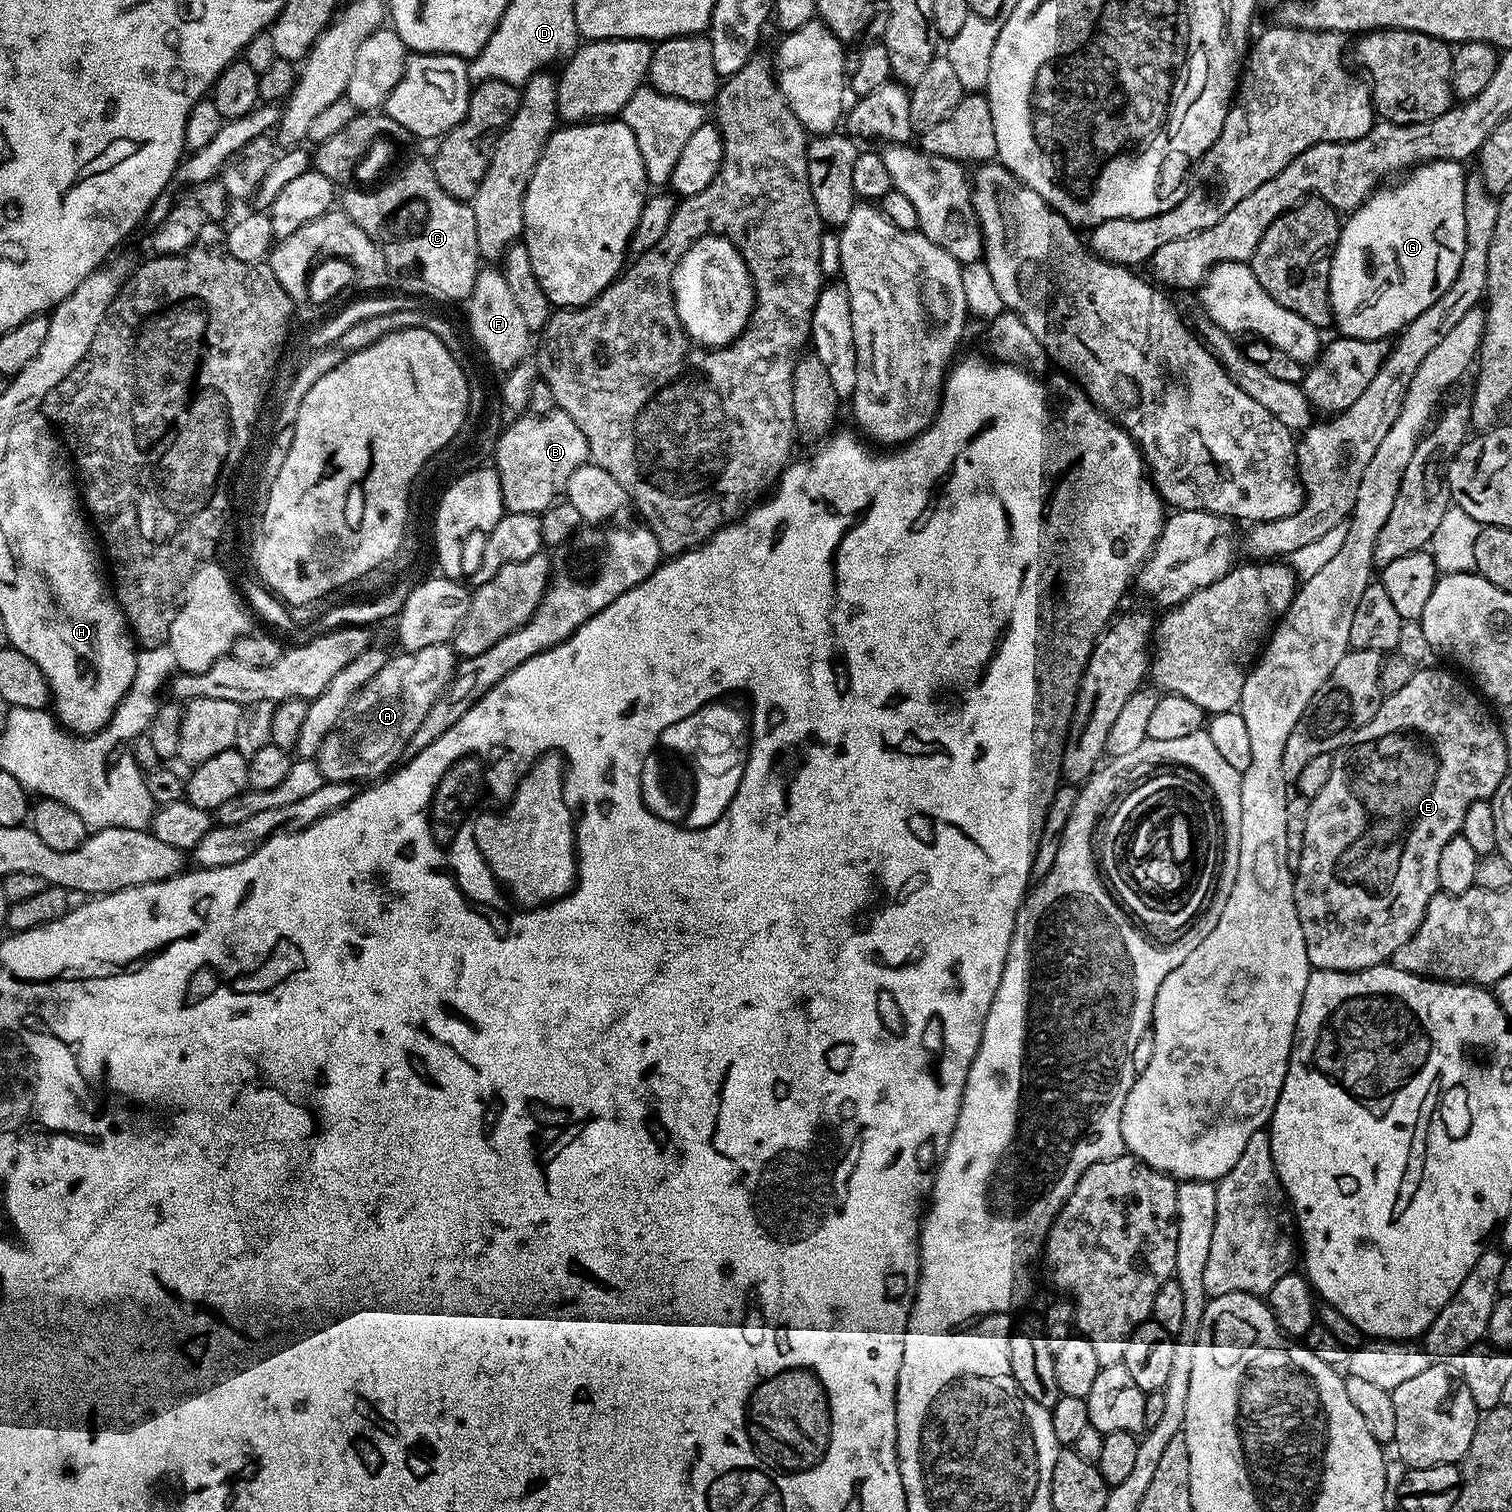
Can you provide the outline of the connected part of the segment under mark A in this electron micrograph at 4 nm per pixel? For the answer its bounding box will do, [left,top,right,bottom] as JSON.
[314,643,458,784]

